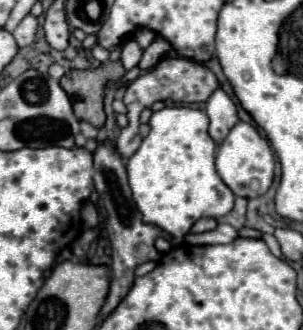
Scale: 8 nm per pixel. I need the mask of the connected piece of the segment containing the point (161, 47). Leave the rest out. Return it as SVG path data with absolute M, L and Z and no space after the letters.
M158 34L158 36L154 38L154 42L144 50L144 56L142 56L142 60L138 62L138 66L140 66L142 70L150 70L150 68L154 68L156 62L158 62L160 58L164 58L170 50L172 50L170 42Z

